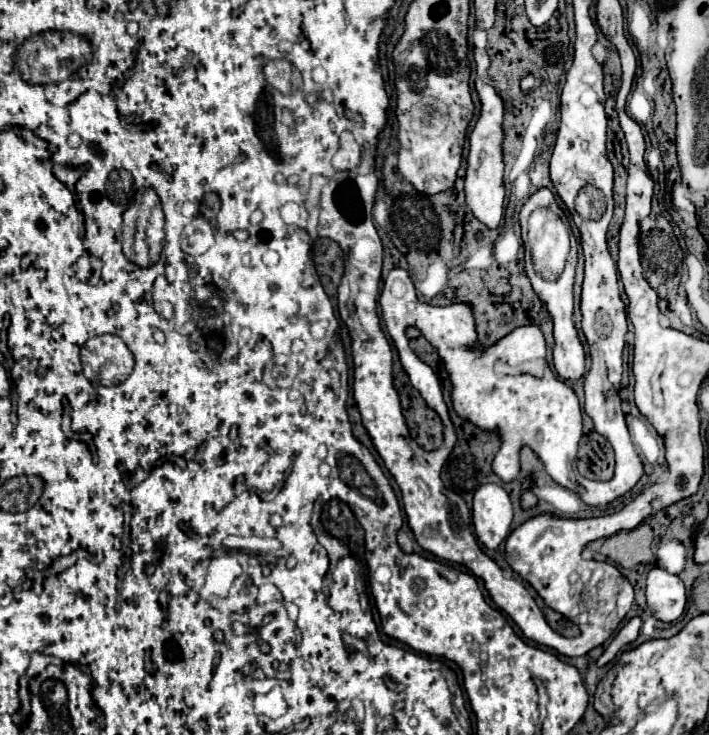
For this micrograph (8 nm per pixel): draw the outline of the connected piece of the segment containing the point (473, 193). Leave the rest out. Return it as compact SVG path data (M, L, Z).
M473 49L473 57L477 63L477 77L475 89L481 101L479 119L469 135L469 157L467 157L467 173L465 173L465 201L473 215L485 223L489 229L497 229L503 219L503 201L505 201L505 187L503 187L503 99L497 95L493 87L487 87L483 77L489 69L489 55L485 50Z

